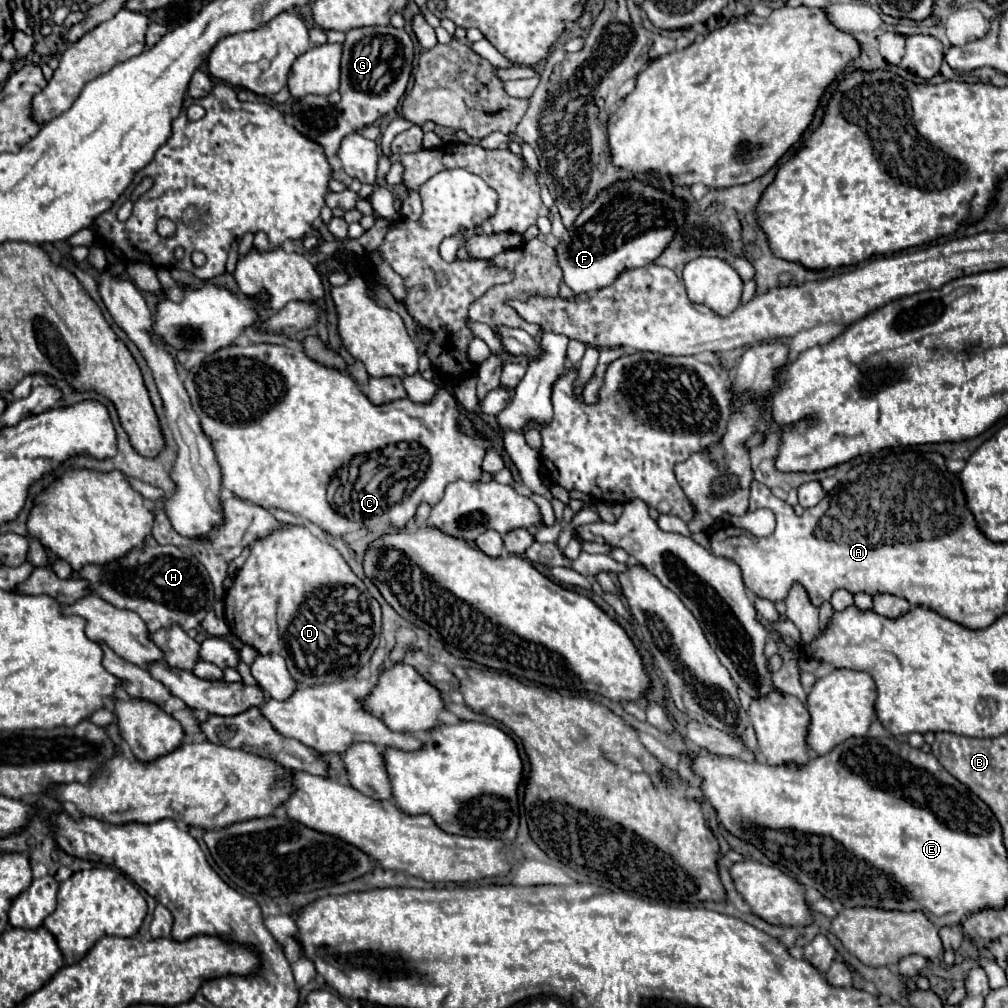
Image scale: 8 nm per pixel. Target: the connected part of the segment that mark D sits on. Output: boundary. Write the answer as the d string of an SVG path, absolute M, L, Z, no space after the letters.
M286 526L264 540L256 540L244 566L236 574L234 586L226 592L224 620L230 632L258 654L280 654L292 678L304 686L328 684L356 676L370 662L380 642L380 604L366 592L364 582L350 570L340 552L318 540L306 526Z

